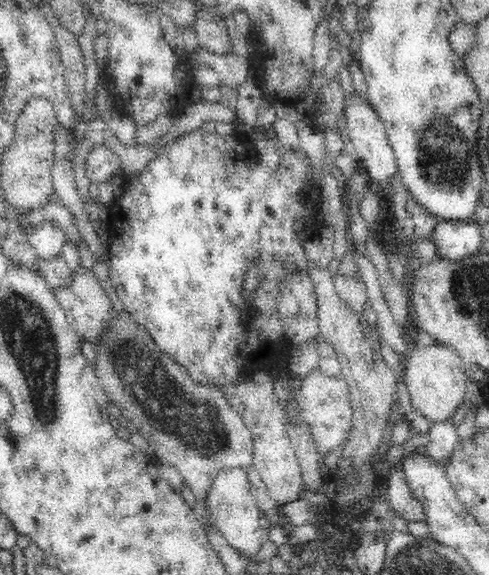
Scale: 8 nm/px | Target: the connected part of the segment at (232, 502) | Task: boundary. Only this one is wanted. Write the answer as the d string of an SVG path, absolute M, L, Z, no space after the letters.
M226 468L216 474L207 495L211 518L232 548L242 555L254 556L263 543L261 534L261 509L255 502L247 471L244 468Z

